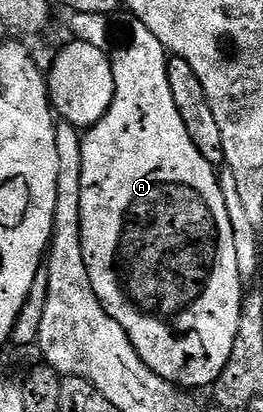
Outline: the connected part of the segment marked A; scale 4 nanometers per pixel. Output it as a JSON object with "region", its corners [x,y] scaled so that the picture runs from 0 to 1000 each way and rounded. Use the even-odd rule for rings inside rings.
{"region":[[[498,46],[494,80],[468,92],[449,107],[449,129],[430,129],[426,148],[437,175],[437,238],[422,252],[422,262],[380,296],[365,296],[338,318],[312,330],[312,471],[304,495],[304,539],[312,541],[312,604],[319,607],[319,646],[335,646],[335,675],[350,675],[350,704],[365,704],[365,723],[380,723],[380,743],[395,743],[395,752],[441,782],[456,782],[456,791],[471,796],[471,811],[487,811],[487,820],[502,830],[502,840],[517,840],[517,850],[532,859],[544,879],[574,893],[608,917],[624,917],[646,932],[673,932],[681,944],[738,947],[722,942],[783,942],[795,944],[814,925],[837,917],[837,908],[852,898],[852,888],[867,879],[867,869],[882,859],[882,840],[897,830],[897,811],[905,794],[920,779],[920,760],[928,740],[920,740],[920,697],[928,682],[913,655],[897,655],[897,585],[882,578],[882,539],[867,532],[867,500],[852,500],[852,471],[829,449],[833,420],[821,415],[817,400],[795,398],[776,383],[776,374],[760,374],[760,364],[745,364],[745,354],[730,354],[730,335],[715,325],[715,316],[700,306],[700,286],[684,286],[684,267],[669,267],[669,248],[654,238],[654,218],[639,209],[639,189],[631,187],[631,150],[639,129],[608,102],[608,92],[593,92],[593,83],[578,83],[578,73],[563,73],[563,63],[548,63],[548,53]]]}

